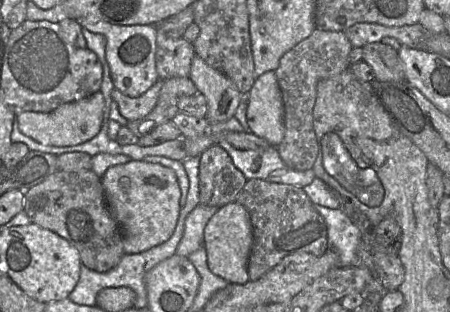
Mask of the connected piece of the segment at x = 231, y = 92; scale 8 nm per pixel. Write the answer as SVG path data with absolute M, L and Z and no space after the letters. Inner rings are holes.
M197 55L192 61L189 78L198 93L207 100L206 119L210 124L226 122L235 115L241 93L231 79L207 65Z

